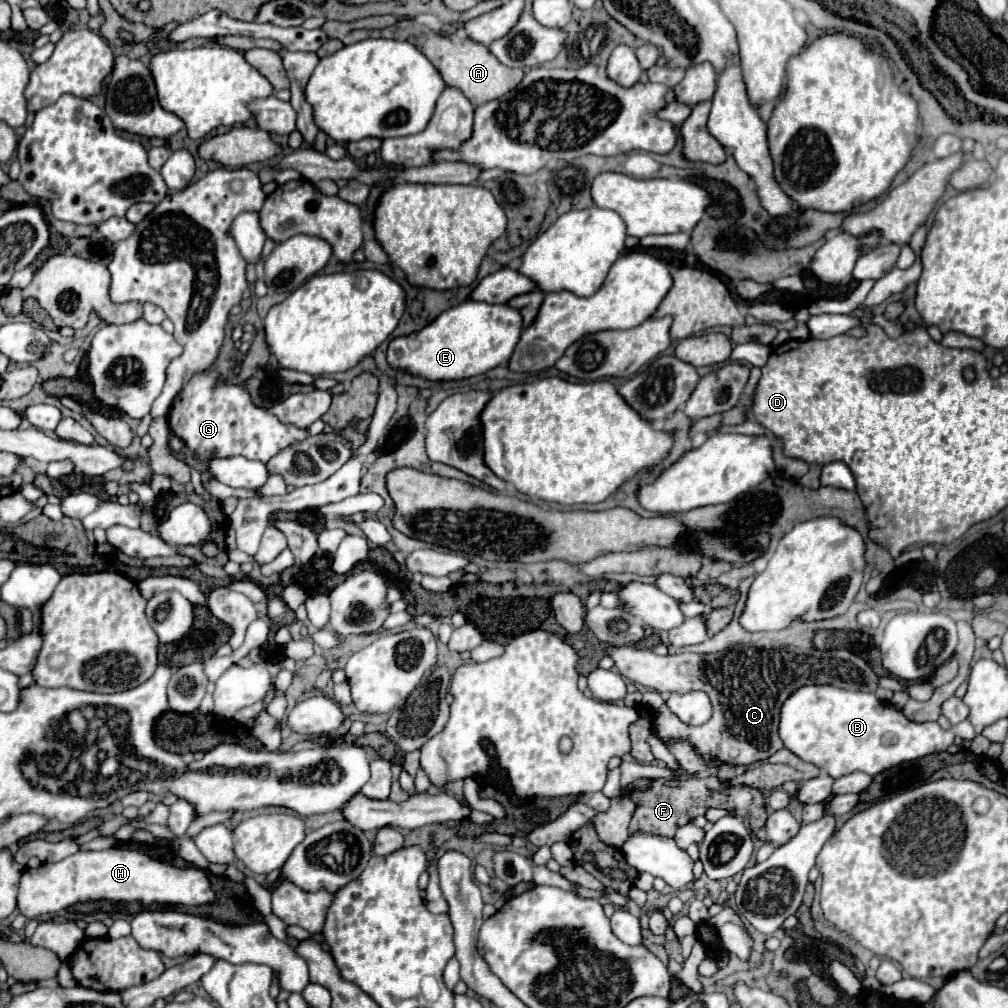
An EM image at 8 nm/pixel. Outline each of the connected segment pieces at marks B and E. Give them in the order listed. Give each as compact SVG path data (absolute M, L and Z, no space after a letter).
M803 686L781 708L779 736L785 748L801 760L839 778L855 770L875 776L901 762L943 752L953 744L956 734L955 730L943 730L937 722L911 722L891 704L877 700L875 694L847 692L831 686Z
M465 300L463 304L457 304L455 308L449 308L447 312L441 312L431 324L425 328L411 332L407 336L393 338L387 348L387 362L395 370L405 370L411 376L419 376L423 380L433 382L451 382L451 380L463 380L471 376L479 376L499 364L505 364L519 340L521 334L521 316L513 308L507 308L505 304L487 304L487 302L475 302Z

